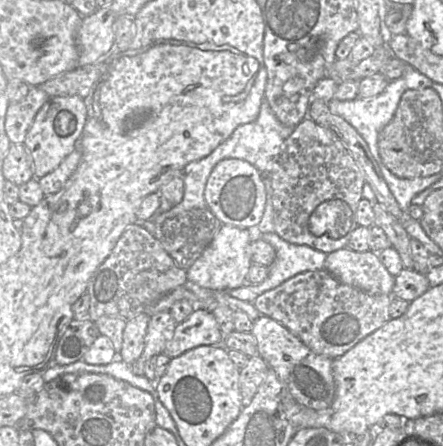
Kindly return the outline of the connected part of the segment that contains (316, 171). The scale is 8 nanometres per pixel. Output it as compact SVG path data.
M309 117L303 119L273 159L270 174L273 188L274 232L280 238L326 254L345 248L351 234L359 226L356 211L363 198L365 178L347 147L333 131L318 125Z

